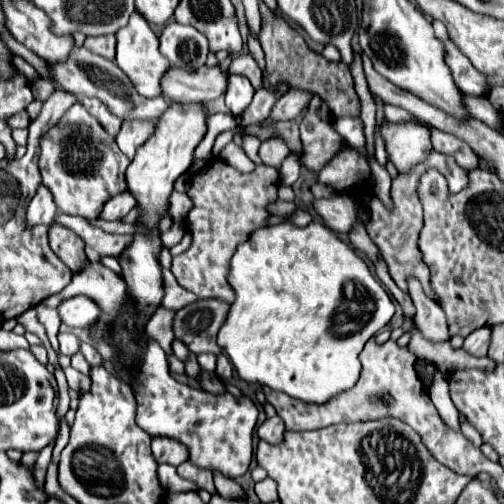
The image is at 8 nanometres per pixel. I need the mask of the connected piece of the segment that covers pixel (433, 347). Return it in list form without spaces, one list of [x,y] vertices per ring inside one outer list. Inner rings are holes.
[[[416,327],[410,329],[408,351],[414,353],[416,357],[432,361],[436,365],[436,369],[444,375],[450,375],[456,369],[472,369],[472,367],[494,369],[492,359],[472,357],[464,349],[454,349],[448,341],[438,341],[438,343],[436,341],[426,341],[426,337],[422,337],[422,333]]]

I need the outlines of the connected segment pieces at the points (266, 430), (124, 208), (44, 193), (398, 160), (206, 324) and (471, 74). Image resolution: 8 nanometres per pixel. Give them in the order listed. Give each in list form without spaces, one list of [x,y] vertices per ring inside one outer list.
[[[272,417],[272,419],[266,419],[260,429],[258,429],[258,435],[260,439],[268,441],[268,443],[282,443],[284,441],[284,423],[280,417]]]
[[[124,191],[124,193],[112,197],[112,199],[104,205],[104,209],[102,209],[102,213],[100,213],[98,219],[102,219],[102,221],[118,221],[118,219],[124,217],[134,205],[136,205],[134,197],[132,197],[128,191]]]
[[[40,185],[34,199],[28,205],[26,213],[28,225],[38,225],[38,223],[50,225],[54,221],[54,215],[56,215],[56,205],[50,197],[50,189],[46,189],[46,185]]]
[[[388,119],[380,125],[380,135],[386,145],[388,159],[394,163],[398,173],[410,173],[410,169],[426,159],[432,147],[432,131],[422,123],[392,123]]]
[[[200,299],[194,305],[188,305],[176,311],[174,317],[174,335],[196,355],[214,353],[222,349],[216,343],[216,333],[226,321],[228,303],[216,299]]]
[[[432,21],[432,27],[434,27],[436,37],[446,45],[446,63],[452,71],[452,77],[454,77],[458,89],[466,95],[488,97],[490,89],[486,89],[486,77],[482,77],[482,73],[478,73],[474,69],[474,65],[470,65],[470,59],[450,41],[444,23]]]

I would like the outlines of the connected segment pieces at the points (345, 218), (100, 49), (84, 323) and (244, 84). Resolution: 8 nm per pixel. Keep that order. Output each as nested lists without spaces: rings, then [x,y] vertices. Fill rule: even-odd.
[[[338,195],[330,199],[314,199],[316,213],[324,219],[326,227],[336,233],[348,233],[358,219],[354,205],[348,195]]]
[[[102,35],[102,37],[86,37],[84,47],[90,49],[96,55],[102,55],[106,59],[114,59],[114,47],[116,47],[116,39],[114,35]]]
[[[78,295],[78,297],[64,301],[58,307],[58,313],[64,325],[72,329],[90,329],[90,325],[94,325],[94,321],[100,319],[102,311],[98,309],[98,305],[94,305],[92,299]]]
[[[230,75],[228,89],[226,89],[226,107],[238,117],[252,101],[254,87],[250,85],[248,77],[244,75]]]

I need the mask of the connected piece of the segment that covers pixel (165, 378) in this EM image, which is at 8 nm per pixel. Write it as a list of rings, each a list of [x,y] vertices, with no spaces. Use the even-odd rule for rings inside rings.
[[[148,339],[144,363],[132,389],[138,403],[138,427],[150,437],[174,437],[186,445],[190,463],[212,473],[218,471],[228,479],[236,479],[248,471],[252,461],[252,429],[258,419],[258,409],[248,397],[236,399],[230,393],[210,395],[202,389],[178,383],[170,375],[164,349],[154,339]]]

